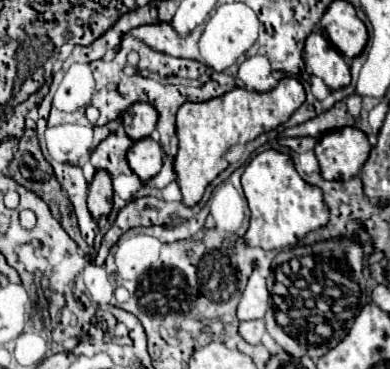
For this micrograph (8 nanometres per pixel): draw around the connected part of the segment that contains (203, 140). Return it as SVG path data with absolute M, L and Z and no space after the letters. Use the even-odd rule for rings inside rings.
M285 77L279 85L267 93L249 91L243 87L235 87L227 91L227 95L209 99L207 103L183 103L177 111L177 139L179 151L175 155L175 177L181 187L183 203L193 207L201 201L205 187L229 167L225 161L225 153L237 143L249 143L265 131L271 131L285 123L295 109L301 107L305 99L303 85Z

